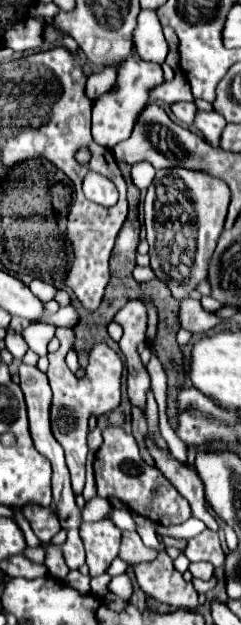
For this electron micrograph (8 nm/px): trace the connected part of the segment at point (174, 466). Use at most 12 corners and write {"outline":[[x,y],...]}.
{"outline":[[146,436],[156,466],[190,502],[192,516],[210,530],[218,522],[204,506],[204,486],[194,464],[178,462]]}

